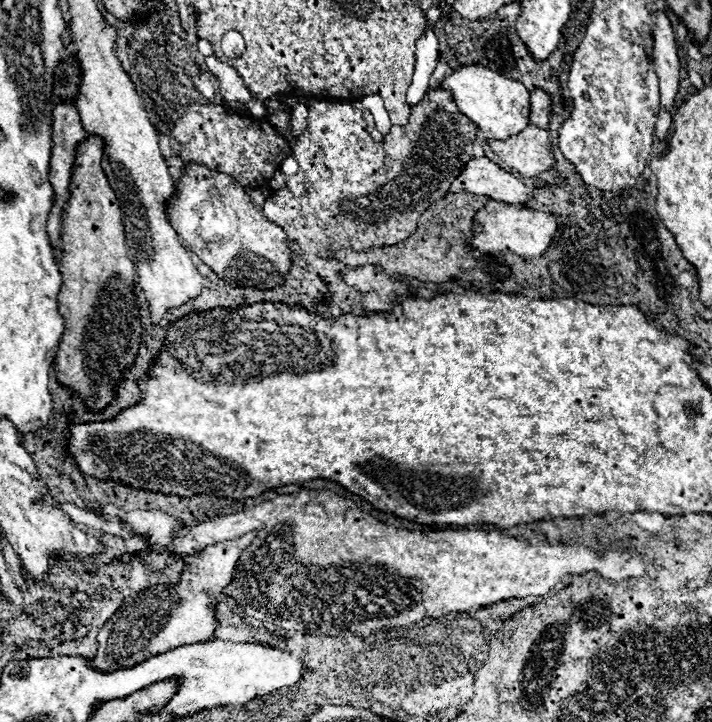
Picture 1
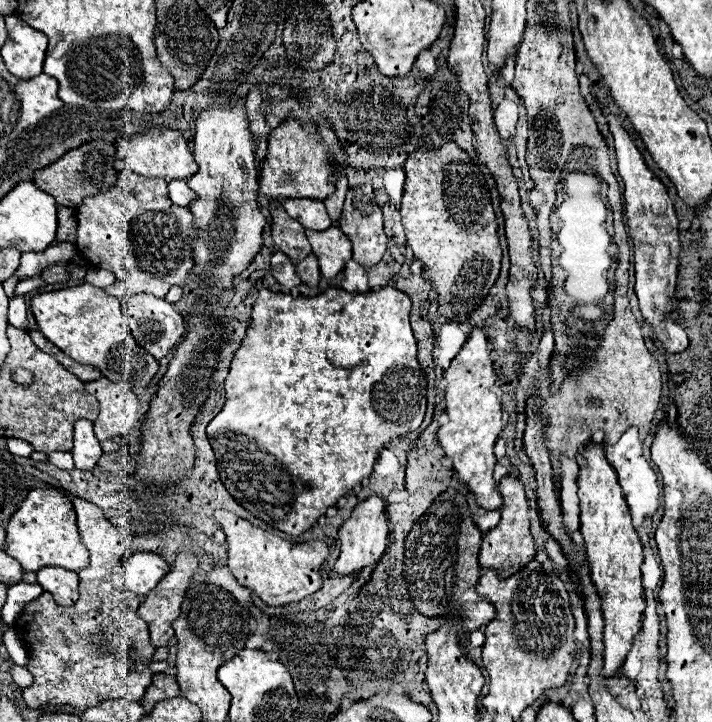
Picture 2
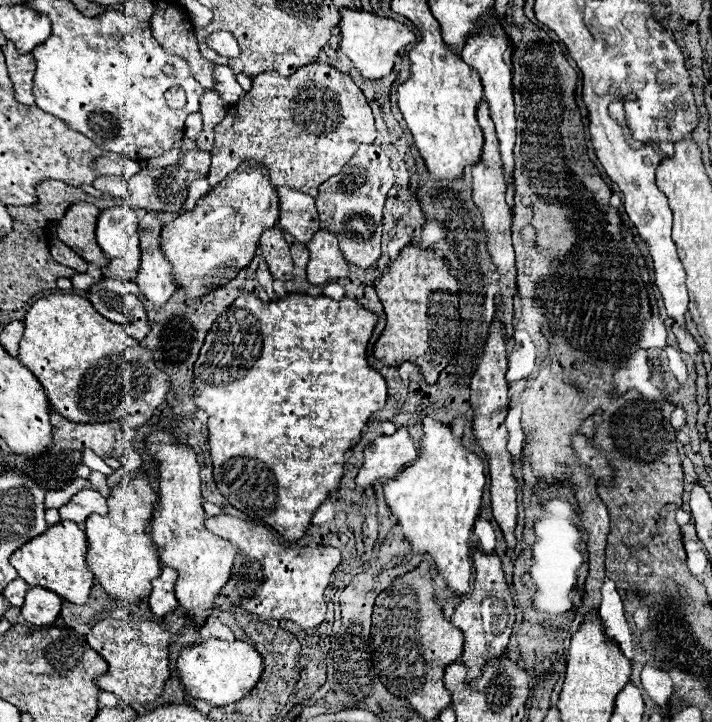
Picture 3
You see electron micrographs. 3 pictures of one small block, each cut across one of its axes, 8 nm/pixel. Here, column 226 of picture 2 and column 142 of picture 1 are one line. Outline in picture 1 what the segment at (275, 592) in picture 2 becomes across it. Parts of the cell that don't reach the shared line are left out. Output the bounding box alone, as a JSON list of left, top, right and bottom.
[90,490,644,636]

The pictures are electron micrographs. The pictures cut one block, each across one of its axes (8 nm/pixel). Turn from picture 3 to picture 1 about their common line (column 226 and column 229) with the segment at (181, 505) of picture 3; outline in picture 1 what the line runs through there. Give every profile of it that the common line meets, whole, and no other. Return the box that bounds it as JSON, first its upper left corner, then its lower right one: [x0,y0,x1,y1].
[92,532,256,670]

